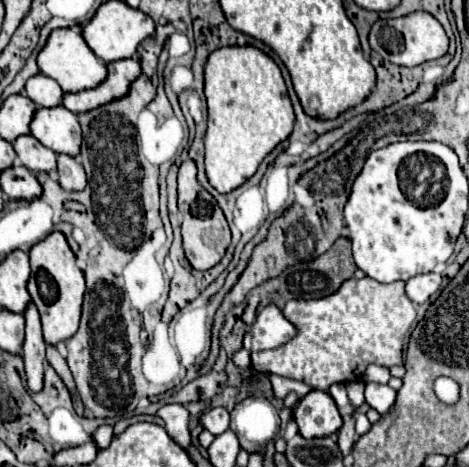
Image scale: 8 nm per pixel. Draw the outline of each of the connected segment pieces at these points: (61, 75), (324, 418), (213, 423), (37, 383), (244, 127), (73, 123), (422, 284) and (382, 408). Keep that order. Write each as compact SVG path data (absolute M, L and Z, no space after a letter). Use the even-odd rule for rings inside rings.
M80 26L52 30L44 48L38 52L36 62L38 62L40 72L54 78L64 92L80 92L86 88L94 88L106 76L106 66L100 64L94 56L94 52L88 48L86 40L82 38Z
M310 390L298 400L294 408L294 420L304 438L330 436L342 426L342 416L334 398L324 390Z
M210 408L200 414L200 426L212 432L214 436L222 434L230 426L230 416L226 408Z
M30 302L26 312L26 336L24 336L24 346L22 346L22 358L26 364L26 378L28 378L28 388L32 392L38 392L42 388L42 376L44 376L44 336L40 332L40 316L36 312L36 306Z
M224 46L208 56L204 94L208 100L208 130L206 130L206 176L210 184L220 192L232 192L242 186L268 156L268 152L286 140L294 126L294 110L288 98L288 90L278 64L256 46Z
M62 104L54 108L36 108L30 122L30 132L54 152L64 152L70 156L80 152L82 132L78 118Z
M420 274L420 276L414 276L410 280L406 280L406 286L404 286L404 292L406 296L416 302L416 304L422 304L426 302L442 284L442 276L440 274Z
M368 382L364 396L366 396L368 406L372 406L376 412L384 414L384 412L388 412L392 408L394 398L396 398L396 392L390 386L382 386L382 384Z

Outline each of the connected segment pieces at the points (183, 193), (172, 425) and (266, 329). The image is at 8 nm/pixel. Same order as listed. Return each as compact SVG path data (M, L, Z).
M190 158L184 160L178 170L178 208L184 216L182 240L184 240L184 254L186 254L188 262L196 270L208 270L208 268L216 266L230 244L230 228L228 228L228 222L226 222L218 202L214 200L214 196L208 194L200 186L200 182L196 178L196 164Z
M164 404L156 416L166 422L168 434L182 446L190 446L190 430L188 430L188 410L182 404Z
M266 304L262 312L256 316L254 324L244 334L244 348L246 350L264 350L264 348L278 348L290 342L296 336L298 328L282 314L276 304Z

